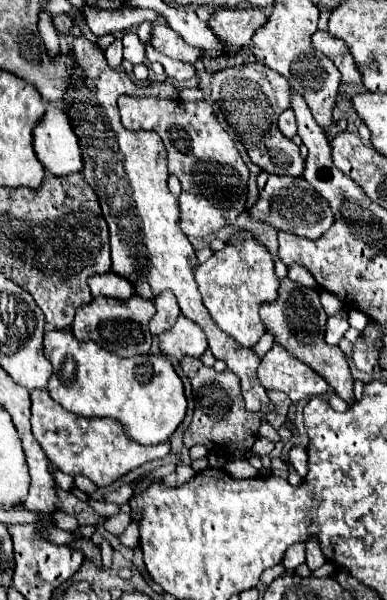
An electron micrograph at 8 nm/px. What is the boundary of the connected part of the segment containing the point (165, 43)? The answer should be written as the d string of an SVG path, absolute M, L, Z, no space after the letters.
M166 24L152 28L152 44L158 52L162 52L170 58L176 58L180 62L196 62L196 60L204 58L202 50L184 42L182 36L176 34L174 30L170 30L170 26L166 26Z

